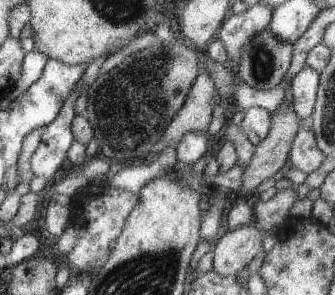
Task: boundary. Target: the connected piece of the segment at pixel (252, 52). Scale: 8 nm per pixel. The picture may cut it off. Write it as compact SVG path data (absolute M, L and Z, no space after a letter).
M267 27L240 48L235 75L254 89L272 89L288 71L293 49L293 44L276 37Z

